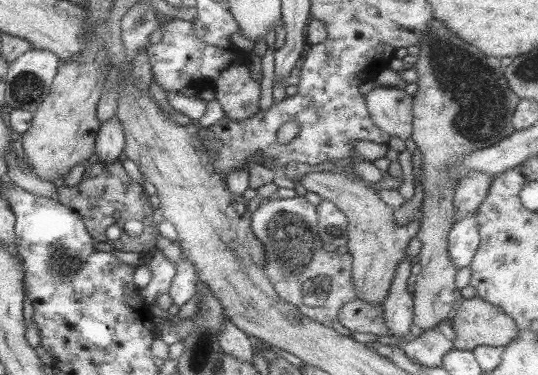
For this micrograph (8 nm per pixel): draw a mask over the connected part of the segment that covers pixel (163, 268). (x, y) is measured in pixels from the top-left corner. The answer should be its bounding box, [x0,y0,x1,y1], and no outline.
[140,246,176,305]

